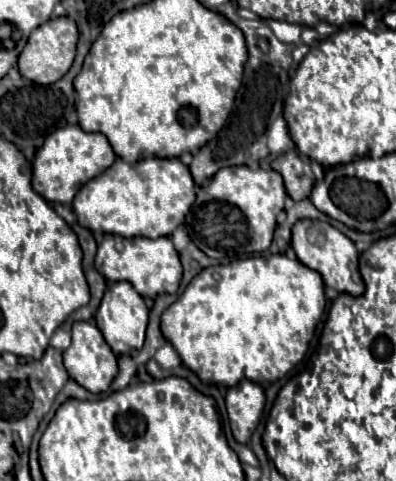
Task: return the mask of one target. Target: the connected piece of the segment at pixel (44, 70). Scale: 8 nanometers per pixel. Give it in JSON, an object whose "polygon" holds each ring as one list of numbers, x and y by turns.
{"polygon":[[55,17,43,25,39,25,31,33,25,49,19,55,17,65,19,65,21,75,39,83,39,85,49,85,49,83,59,81,69,71,69,67,73,65,77,39,79,39,79,31,77,31,77,25,71,17]]}

